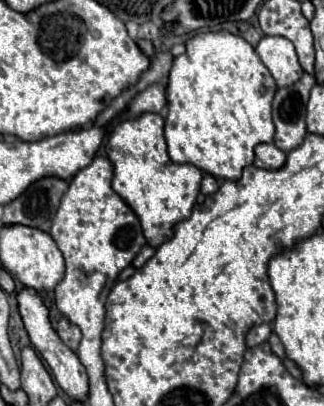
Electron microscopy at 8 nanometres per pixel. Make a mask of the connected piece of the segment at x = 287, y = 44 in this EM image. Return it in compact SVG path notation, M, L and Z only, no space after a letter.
M263 37L257 45L257 55L275 77L277 87L291 87L303 75L303 69L295 55L295 47L289 39Z

